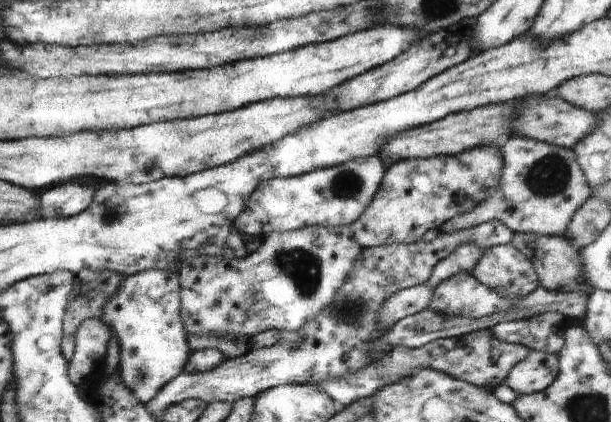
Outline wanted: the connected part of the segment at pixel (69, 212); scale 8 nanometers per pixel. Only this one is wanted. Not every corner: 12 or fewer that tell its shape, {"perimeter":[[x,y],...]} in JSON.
{"perimeter":[[95,187],[47,188],[39,219],[67,219],[85,211]]}

